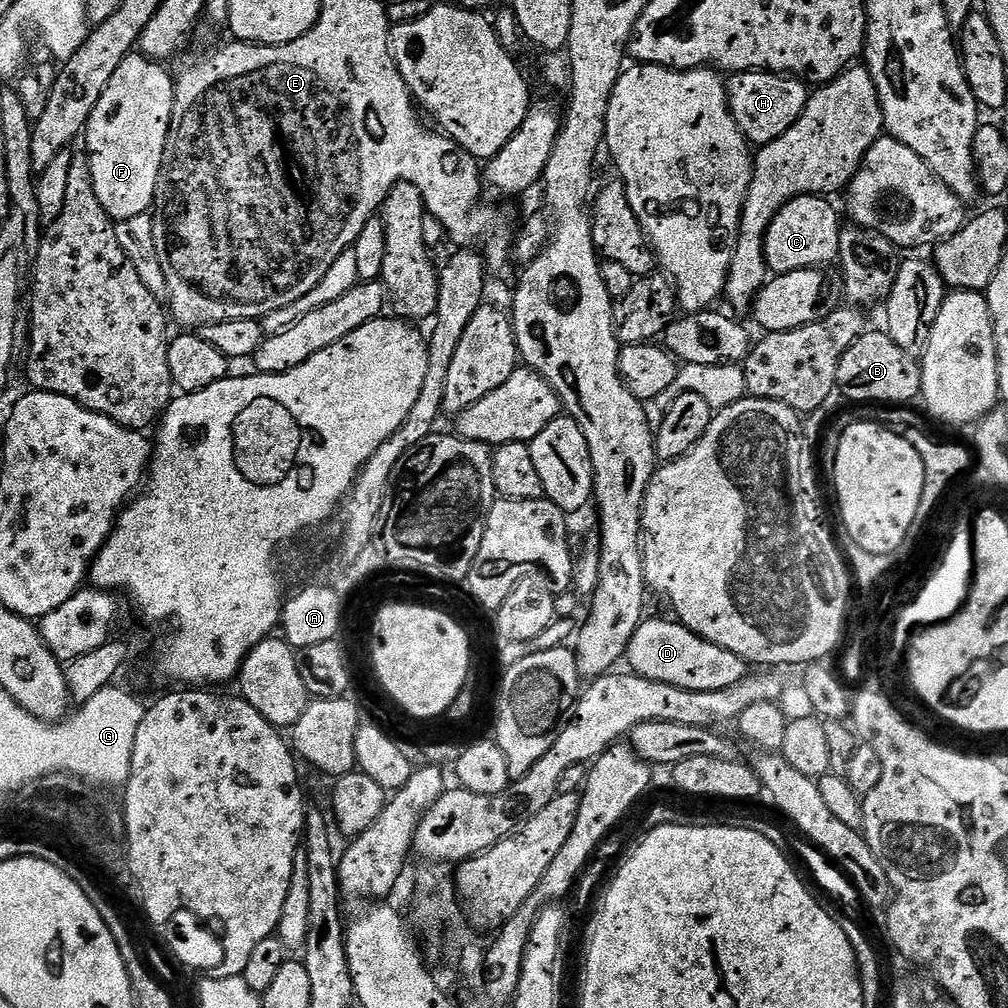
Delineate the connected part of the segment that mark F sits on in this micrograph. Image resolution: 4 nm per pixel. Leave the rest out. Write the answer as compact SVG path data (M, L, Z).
M143 54L126 57L122 66L114 70L110 86L106 86L102 98L98 98L98 106L94 106L94 114L88 119L86 155L90 162L90 174L94 178L94 194L98 194L102 210L106 210L113 221L134 218L148 212L156 199L156 183L164 161L164 147L176 101L174 76L164 68L167 67L163 63L150 60Z

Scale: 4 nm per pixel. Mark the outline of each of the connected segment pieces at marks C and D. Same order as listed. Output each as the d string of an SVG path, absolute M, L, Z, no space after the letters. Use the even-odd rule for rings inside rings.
M799 196L772 219L764 239L764 257L769 273L824 268L839 257L842 221L832 202L823 196Z
M645 618L641 620L638 630L628 643L626 653L626 664L631 671L642 678L650 678L650 682L666 682L670 686L678 686L682 690L691 692L713 692L714 690L730 690L730 686L738 686L746 677L746 662L734 650L726 650L698 634L694 634L685 624L677 622L675 619L651 620Z

